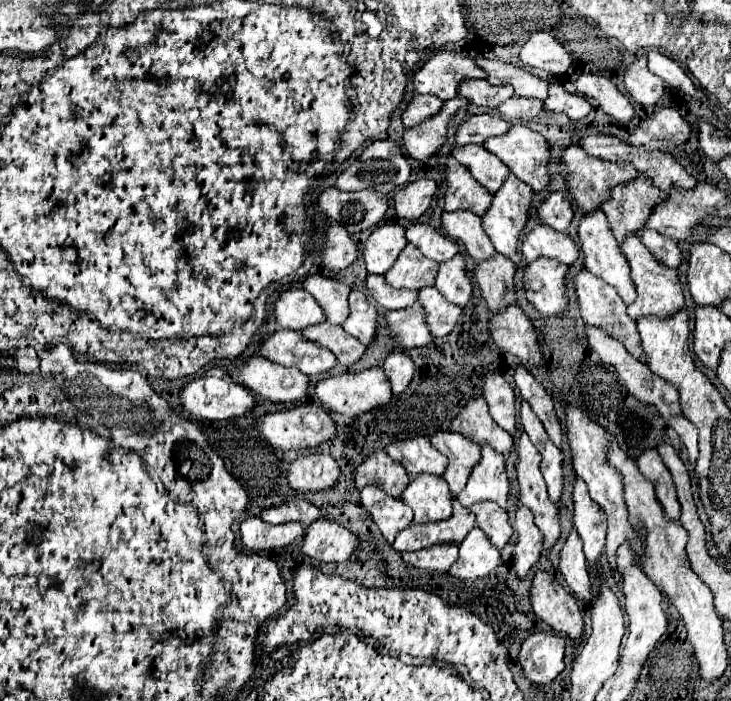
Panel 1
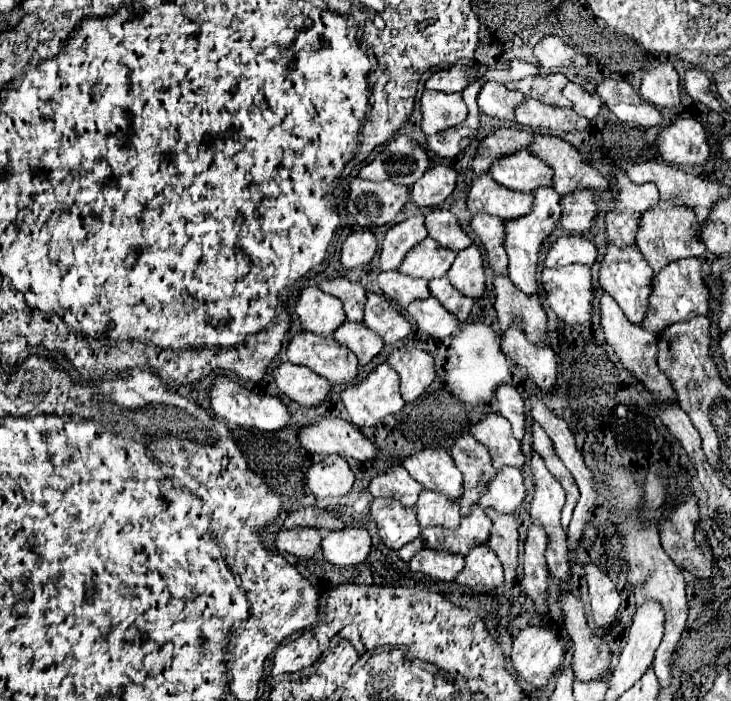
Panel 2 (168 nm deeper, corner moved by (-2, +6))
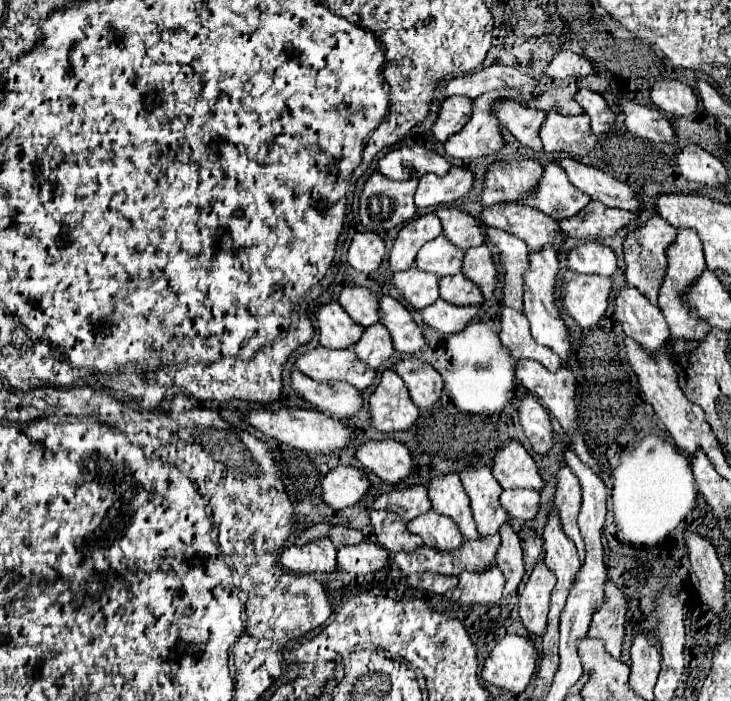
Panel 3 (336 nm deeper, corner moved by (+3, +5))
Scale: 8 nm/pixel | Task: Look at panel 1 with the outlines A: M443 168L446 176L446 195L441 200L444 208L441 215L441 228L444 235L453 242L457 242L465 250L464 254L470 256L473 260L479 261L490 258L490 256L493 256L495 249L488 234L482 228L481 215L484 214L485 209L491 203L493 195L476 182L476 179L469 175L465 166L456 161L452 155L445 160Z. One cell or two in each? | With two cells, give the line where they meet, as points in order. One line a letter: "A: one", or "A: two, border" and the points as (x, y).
A: two, border (444, 211), (464, 209), (476, 213), (480, 217)

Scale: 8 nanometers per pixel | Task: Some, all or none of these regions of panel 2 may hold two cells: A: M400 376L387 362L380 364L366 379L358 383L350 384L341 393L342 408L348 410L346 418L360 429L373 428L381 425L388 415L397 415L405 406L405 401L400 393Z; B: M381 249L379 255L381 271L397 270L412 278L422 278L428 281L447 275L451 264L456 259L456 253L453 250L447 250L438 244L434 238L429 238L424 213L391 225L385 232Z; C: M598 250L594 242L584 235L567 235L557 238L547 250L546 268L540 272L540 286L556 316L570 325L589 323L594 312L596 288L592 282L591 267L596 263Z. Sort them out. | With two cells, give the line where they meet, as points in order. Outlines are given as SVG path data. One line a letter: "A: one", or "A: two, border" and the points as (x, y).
A: one
B: two, border (428, 237), (418, 243), (403, 258), (397, 267), (398, 270)
C: two, border (546, 267), (560, 267), (575, 262), (584, 263), (590, 267)

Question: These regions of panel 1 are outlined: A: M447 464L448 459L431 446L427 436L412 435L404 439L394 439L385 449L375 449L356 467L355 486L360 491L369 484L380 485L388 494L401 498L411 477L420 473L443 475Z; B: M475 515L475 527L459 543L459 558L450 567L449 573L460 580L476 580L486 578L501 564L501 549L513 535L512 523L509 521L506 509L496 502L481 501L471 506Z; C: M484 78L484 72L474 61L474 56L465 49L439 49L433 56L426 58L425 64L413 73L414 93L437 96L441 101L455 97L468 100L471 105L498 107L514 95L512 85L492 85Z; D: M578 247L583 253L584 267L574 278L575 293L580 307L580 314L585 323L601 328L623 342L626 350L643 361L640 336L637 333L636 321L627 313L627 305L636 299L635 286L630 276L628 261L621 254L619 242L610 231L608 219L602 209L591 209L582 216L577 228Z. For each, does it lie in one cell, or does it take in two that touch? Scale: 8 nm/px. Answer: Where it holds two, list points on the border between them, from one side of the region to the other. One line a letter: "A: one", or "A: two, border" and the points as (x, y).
A: two, border (385, 449), (399, 462), (411, 476)
B: two, border (475, 527), (478, 526), (500, 551)
C: two, border (479, 79), (477, 77), (463, 79), (457, 85), (457, 96)
D: two, border (585, 268), (611, 285), (627, 304)

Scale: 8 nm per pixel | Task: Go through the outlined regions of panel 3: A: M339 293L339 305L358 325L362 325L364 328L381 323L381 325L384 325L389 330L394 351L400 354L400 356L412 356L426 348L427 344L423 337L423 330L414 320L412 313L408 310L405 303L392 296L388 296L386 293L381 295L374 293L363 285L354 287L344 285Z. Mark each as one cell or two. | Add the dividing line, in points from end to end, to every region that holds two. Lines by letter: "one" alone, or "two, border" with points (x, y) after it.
A: two, border (379, 295), (377, 298), (378, 322)

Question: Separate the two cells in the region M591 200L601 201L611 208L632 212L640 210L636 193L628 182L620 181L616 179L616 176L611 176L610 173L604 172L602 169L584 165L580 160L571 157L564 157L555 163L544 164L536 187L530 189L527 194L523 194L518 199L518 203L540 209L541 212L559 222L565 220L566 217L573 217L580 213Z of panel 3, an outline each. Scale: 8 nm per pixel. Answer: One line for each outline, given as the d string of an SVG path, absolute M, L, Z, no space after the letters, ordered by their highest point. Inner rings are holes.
M564 157L556 163L565 171L571 184L590 199L601 201L611 208L632 212L640 210L636 193L628 182L620 181L597 167L584 165L575 158Z
M549 162L542 166L542 174L536 187L523 194L518 203L540 209L559 222L580 213L591 200L571 184L565 171L556 162Z

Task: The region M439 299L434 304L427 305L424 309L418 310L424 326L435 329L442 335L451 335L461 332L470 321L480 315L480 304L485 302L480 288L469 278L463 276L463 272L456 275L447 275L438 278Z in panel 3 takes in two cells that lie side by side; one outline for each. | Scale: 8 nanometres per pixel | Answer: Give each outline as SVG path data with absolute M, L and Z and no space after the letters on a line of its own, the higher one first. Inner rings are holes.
M463 272L438 278L438 293L443 301L456 306L480 306L485 302L478 285L464 277Z
M439 298L434 304L418 310L424 326L442 335L461 332L470 321L480 315L480 306L456 306Z

